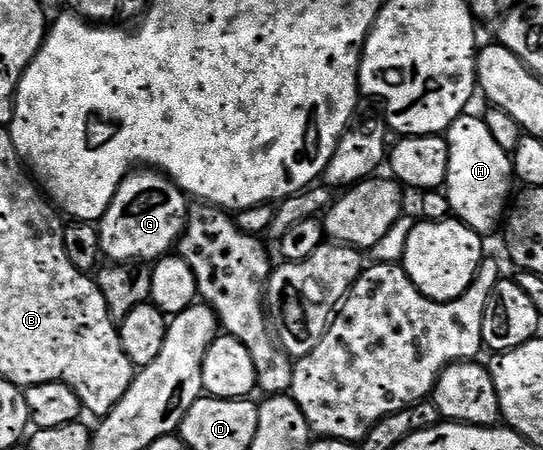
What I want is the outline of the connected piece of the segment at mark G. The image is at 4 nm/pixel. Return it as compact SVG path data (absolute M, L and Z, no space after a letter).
M155 168L129 173L98 222L101 254L112 263L155 263L169 256L179 246L189 208L188 194Z

